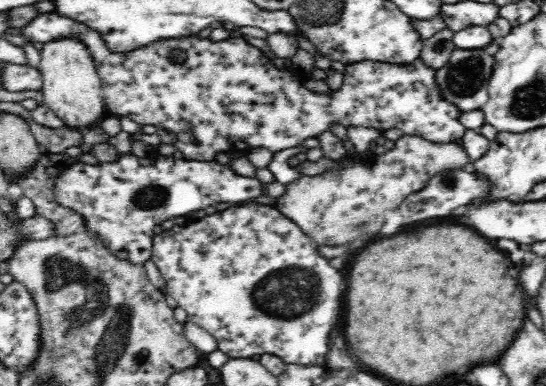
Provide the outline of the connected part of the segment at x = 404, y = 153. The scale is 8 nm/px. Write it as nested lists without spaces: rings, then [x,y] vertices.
[[[405,135],[395,141],[391,149],[380,149],[372,160],[363,160],[364,156],[346,156],[335,160],[336,165],[330,171],[320,175],[302,175],[291,183],[285,184],[285,192],[275,199],[274,207],[287,216],[315,241],[317,245],[349,245],[357,239],[381,237],[379,223],[385,221],[385,211],[399,209],[401,202],[411,193],[421,191],[435,175],[447,171],[463,171],[470,168],[471,161],[466,149],[458,142],[435,143],[418,135]]]

